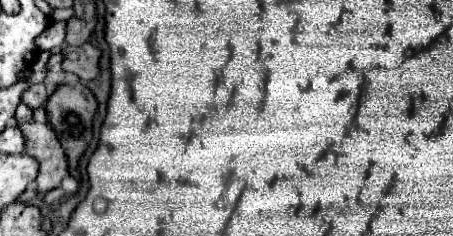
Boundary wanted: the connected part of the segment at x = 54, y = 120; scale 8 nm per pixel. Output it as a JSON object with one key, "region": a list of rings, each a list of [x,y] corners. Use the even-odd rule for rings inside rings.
{"region":[[[75,84],[75,86],[59,86],[57,92],[47,100],[47,120],[49,124],[55,128],[55,134],[59,136],[59,142],[63,144],[63,148],[67,148],[67,156],[69,156],[69,168],[71,174],[81,182],[81,174],[77,170],[79,160],[83,156],[83,152],[87,150],[87,146],[91,144],[93,138],[93,116],[97,112],[97,100],[93,96],[93,92],[85,86],[85,84]]]}

